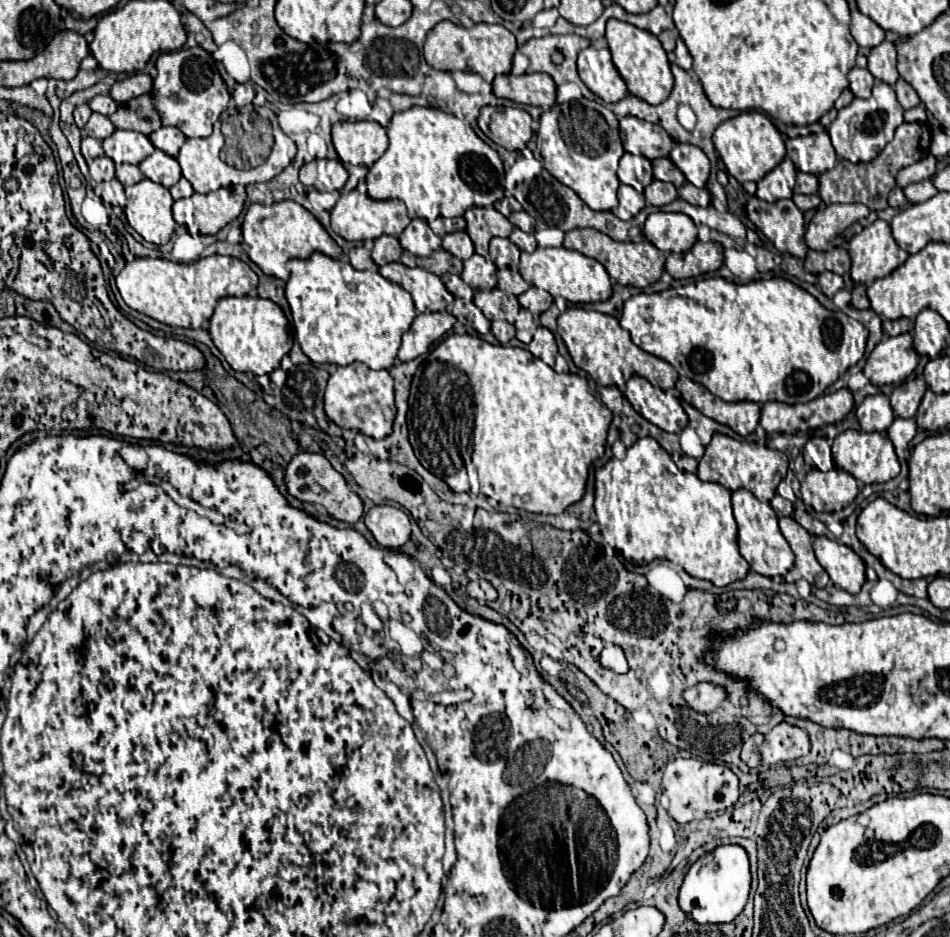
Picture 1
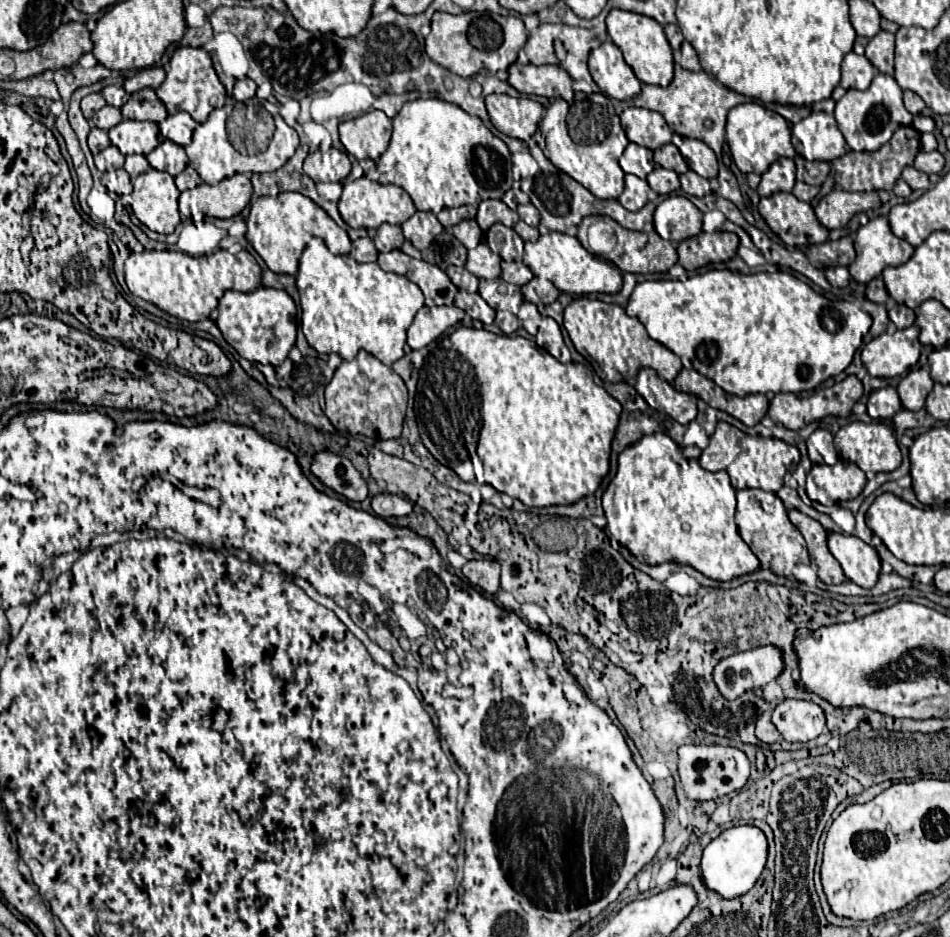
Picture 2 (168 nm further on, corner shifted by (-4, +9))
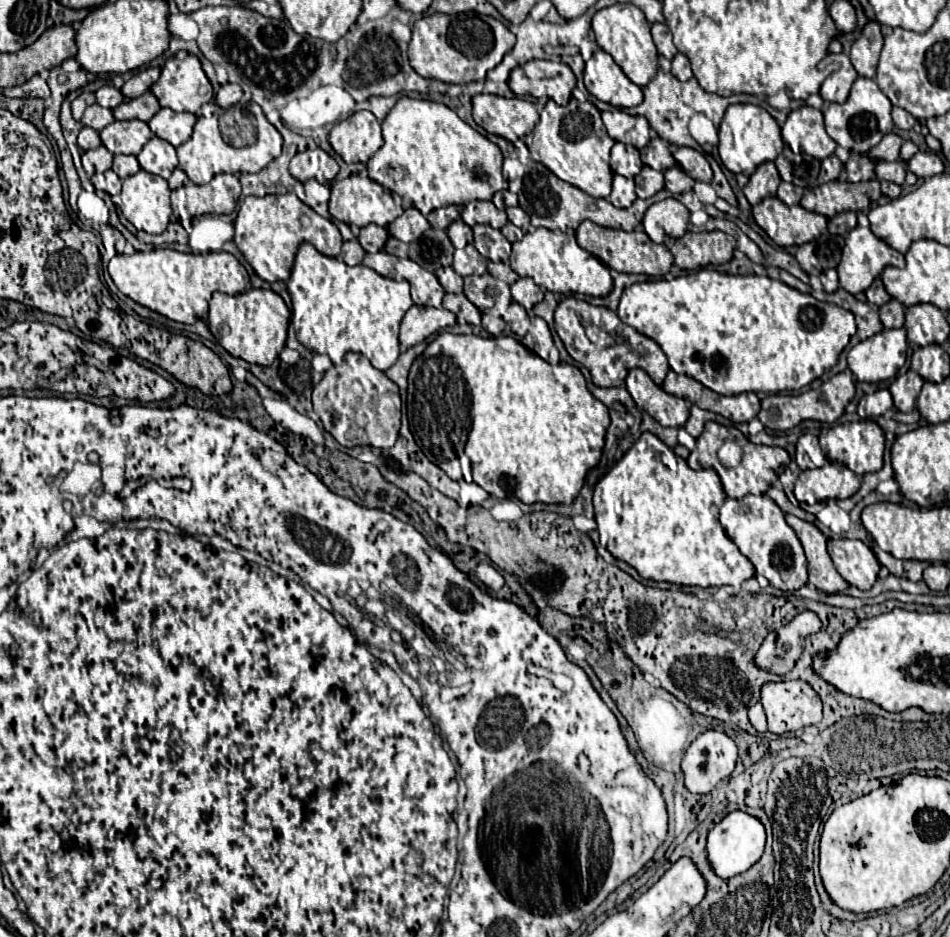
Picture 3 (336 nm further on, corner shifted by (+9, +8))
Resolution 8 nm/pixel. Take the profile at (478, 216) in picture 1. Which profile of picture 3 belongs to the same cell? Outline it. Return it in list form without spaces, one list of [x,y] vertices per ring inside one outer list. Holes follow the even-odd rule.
[[[470,201],[462,211],[462,221],[470,227],[474,225],[490,225],[500,229],[506,225],[506,213],[498,211],[492,201]]]

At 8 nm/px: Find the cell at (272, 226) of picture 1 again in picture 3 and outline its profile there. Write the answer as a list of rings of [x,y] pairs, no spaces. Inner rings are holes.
[[[294,193],[286,195],[266,195],[266,197],[246,197],[238,209],[238,217],[234,221],[234,243],[260,279],[274,283],[286,281],[290,277],[290,269],[294,263],[294,255],[300,243],[312,243],[322,255],[338,257],[342,247],[342,235],[338,227],[320,217],[308,205],[304,205]],[[338,231],[338,237],[336,237]]]

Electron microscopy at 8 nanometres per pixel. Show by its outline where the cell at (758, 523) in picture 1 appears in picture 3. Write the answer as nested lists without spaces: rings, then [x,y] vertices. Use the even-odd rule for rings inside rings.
[[[746,495],[742,499],[726,499],[720,509],[720,523],[726,535],[756,567],[758,575],[764,575],[772,587],[782,591],[798,591],[808,581],[808,561],[794,529],[786,523],[782,509],[768,495]]]

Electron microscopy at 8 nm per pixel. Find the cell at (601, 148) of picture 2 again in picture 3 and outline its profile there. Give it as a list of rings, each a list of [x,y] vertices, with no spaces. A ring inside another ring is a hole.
[[[572,99],[566,107],[556,105],[554,101],[548,101],[544,111],[540,113],[540,121],[532,131],[532,145],[536,153],[536,161],[540,161],[544,167],[548,167],[558,179],[582,189],[584,193],[592,197],[608,197],[612,191],[612,169],[608,165],[610,161],[610,147],[614,145],[614,139],[606,133],[606,127],[600,119],[600,111],[590,103],[578,103]]]

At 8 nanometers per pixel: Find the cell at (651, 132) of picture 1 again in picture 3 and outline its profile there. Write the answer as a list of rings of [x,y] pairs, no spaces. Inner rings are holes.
[[[610,109],[602,113],[602,121],[614,141],[632,145],[636,149],[642,149],[650,141],[650,125],[644,117],[630,115],[622,109]]]

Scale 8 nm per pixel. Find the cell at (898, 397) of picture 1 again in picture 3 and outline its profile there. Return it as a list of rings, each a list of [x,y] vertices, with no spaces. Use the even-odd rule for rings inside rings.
[[[908,371],[906,375],[896,377],[890,385],[896,409],[900,409],[902,413],[910,413],[916,407],[916,397],[920,395],[920,389],[922,389],[922,377],[918,373]]]

